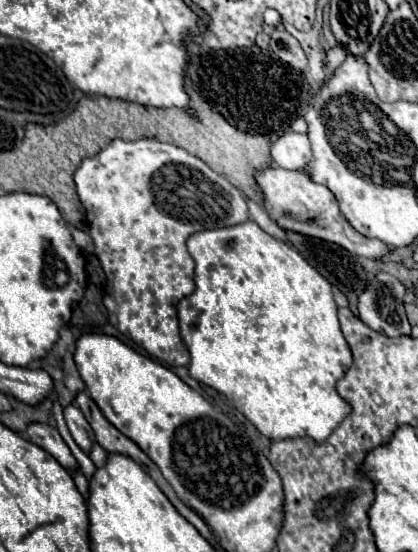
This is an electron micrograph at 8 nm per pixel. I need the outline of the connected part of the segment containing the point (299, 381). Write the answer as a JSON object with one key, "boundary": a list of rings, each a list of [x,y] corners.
{"boundary":[[[246,221],[234,227],[224,227],[224,229],[212,229],[212,231],[200,231],[190,235],[188,239],[188,253],[196,261],[196,291],[182,299],[178,305],[178,319],[180,319],[180,335],[190,351],[190,375],[216,391],[224,393],[230,403],[270,441],[282,441],[282,439],[294,439],[294,437],[312,437],[316,443],[324,443],[328,435],[342,423],[342,419],[350,413],[350,403],[346,403],[338,391],[336,383],[344,377],[346,369],[352,365],[352,353],[350,347],[340,331],[338,323],[338,307],[332,297],[332,285],[314,269],[306,263],[306,259],[296,253],[290,245],[284,241],[274,239],[266,231],[262,231],[254,221]]]}

